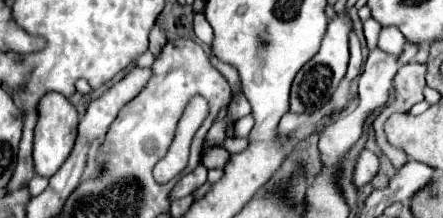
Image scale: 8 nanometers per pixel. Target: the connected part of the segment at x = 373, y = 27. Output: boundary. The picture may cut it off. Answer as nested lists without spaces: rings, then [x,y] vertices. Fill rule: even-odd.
[[[370,19],[370,21],[364,21],[364,35],[366,35],[366,41],[368,41],[368,49],[374,49],[376,43],[378,43],[378,33],[380,33],[380,25]]]

